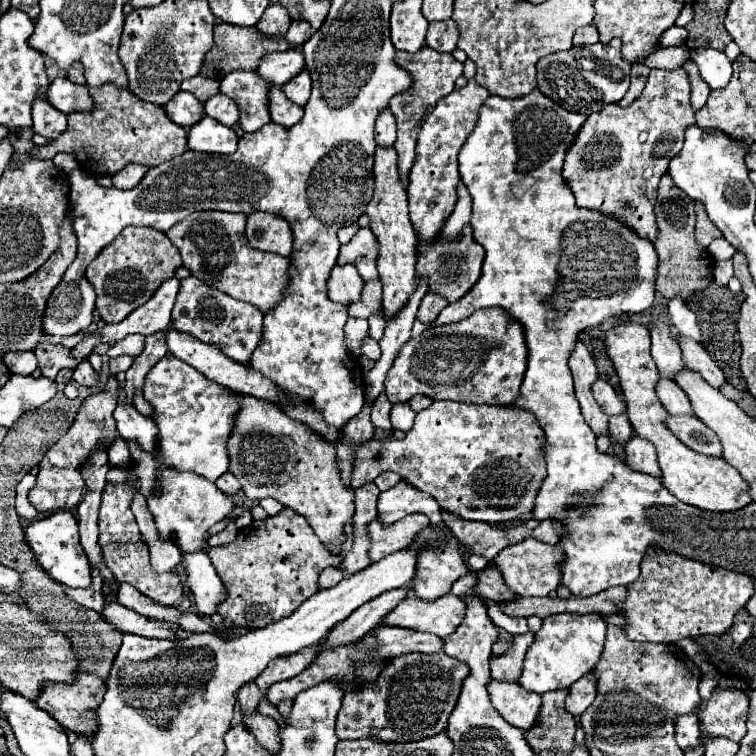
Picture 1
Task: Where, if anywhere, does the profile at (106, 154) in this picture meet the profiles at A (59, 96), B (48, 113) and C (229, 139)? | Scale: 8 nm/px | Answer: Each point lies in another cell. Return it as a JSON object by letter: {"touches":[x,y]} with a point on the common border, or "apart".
{"A":{"touches":[88,110]},"B":{"touches":[64,130]},"C":{"touches":[186,139]}}

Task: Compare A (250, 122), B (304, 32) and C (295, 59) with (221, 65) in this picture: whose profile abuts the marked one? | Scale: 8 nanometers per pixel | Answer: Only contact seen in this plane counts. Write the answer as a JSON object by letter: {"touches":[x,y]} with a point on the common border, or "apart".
{"A":{"touches":[238,69]},"B":{"touches":[287,41]},"C":{"touches":[271,52]}}

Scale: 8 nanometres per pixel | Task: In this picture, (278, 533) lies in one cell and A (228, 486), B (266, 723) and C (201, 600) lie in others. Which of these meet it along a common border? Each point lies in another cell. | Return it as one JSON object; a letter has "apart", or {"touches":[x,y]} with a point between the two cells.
{"A":"apart","B":"apart","C":{"touches":[219,577]}}

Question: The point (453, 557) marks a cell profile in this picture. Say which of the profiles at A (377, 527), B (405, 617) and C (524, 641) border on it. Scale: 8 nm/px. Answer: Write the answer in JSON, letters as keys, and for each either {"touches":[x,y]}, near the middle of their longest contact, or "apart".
{"A":{"touches":[420,532]},"B":{"touches":[426,600]},"C":"apart"}

